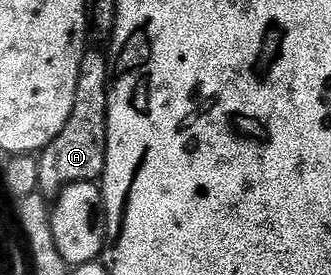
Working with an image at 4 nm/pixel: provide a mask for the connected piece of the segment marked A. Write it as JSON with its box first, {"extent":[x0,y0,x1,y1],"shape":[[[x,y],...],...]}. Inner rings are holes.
{"extent":[39,50,113,197],"shape":[[[84,50],[77,77],[77,97],[73,113],[58,137],[43,148],[39,160],[39,191],[55,197],[71,183],[95,183],[102,180],[107,164],[107,92],[113,71],[106,54]]]}

